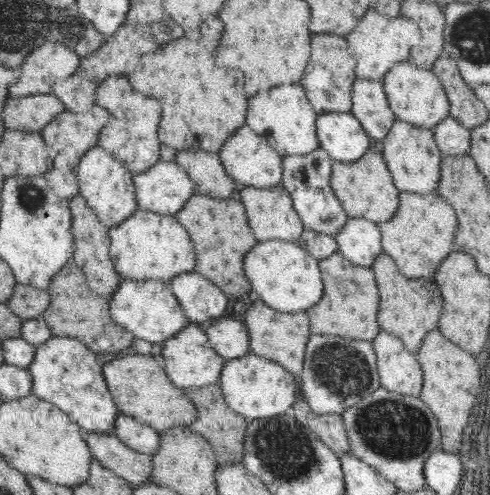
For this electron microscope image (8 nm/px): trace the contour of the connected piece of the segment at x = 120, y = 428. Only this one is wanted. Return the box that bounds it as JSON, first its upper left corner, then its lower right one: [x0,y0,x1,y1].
[114,413,158,456]

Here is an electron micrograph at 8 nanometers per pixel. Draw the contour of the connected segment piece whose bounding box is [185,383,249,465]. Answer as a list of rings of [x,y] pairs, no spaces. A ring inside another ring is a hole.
[[[219,383],[189,389],[185,394],[195,405],[197,418],[188,427],[192,432],[198,433],[208,441],[215,451],[216,459],[221,464],[243,463],[244,438],[247,432],[249,420],[231,410],[221,392]]]

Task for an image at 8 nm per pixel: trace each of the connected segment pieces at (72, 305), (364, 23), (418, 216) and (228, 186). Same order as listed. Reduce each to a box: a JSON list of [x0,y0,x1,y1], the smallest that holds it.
[[43,262,135,355],[346,8,418,80],[378,192,458,279],[174,148,239,198]]

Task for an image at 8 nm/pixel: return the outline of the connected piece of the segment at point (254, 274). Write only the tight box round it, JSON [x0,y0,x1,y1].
[242,239,323,313]

